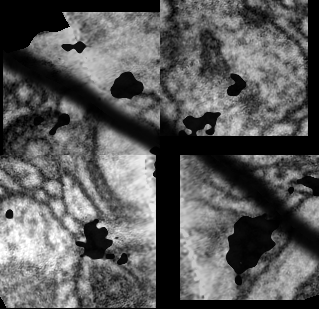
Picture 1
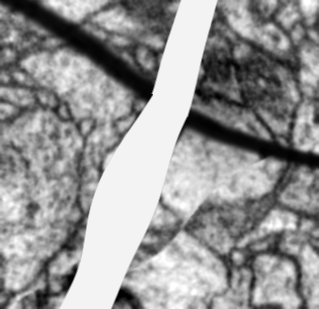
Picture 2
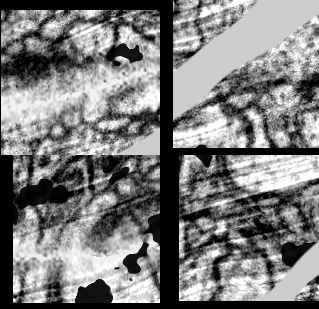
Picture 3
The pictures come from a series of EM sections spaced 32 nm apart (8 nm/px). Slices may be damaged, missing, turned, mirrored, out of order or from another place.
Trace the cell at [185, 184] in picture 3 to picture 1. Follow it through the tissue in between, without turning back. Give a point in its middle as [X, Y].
[76, 202]

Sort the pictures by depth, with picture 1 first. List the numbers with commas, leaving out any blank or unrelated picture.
1, 2, 3

